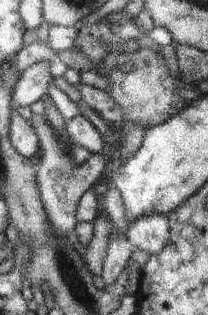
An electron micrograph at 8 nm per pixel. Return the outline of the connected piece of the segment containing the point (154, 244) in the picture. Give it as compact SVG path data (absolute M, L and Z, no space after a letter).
M145 213L129 224L125 235L134 248L141 248L149 254L157 254L168 243L170 224L163 213Z

